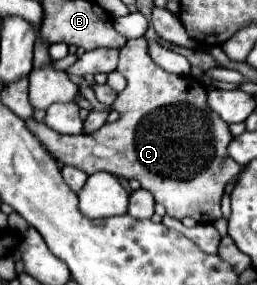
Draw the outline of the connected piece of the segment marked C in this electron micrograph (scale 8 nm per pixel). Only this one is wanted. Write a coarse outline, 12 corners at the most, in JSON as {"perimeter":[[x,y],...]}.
{"perimeter":[[147,40],[119,48],[119,120],[93,134],[25,126],[87,174],[141,188],[167,214],[221,218],[241,170],[193,76]]}

